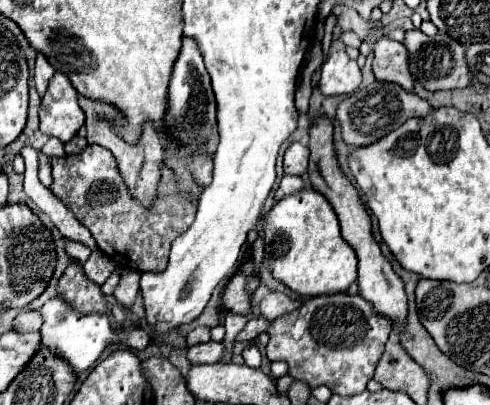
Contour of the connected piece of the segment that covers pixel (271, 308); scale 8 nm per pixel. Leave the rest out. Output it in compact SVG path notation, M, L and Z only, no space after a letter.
M272 292L270 296L266 296L262 302L260 302L260 310L262 310L262 316L268 318L268 320L276 320L280 318L282 314L288 314L296 308L300 308L304 304L304 298L298 298L298 300L292 300L290 296L282 294L282 292Z

